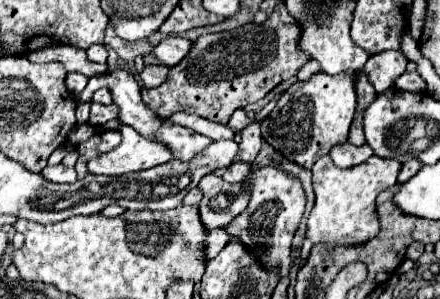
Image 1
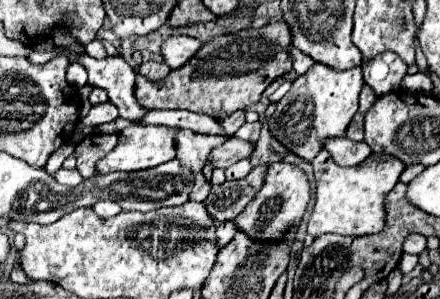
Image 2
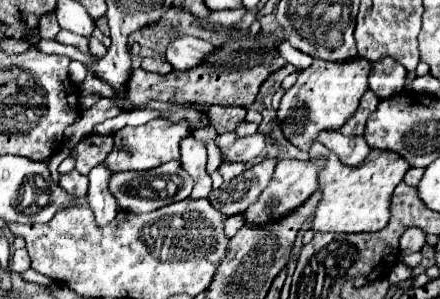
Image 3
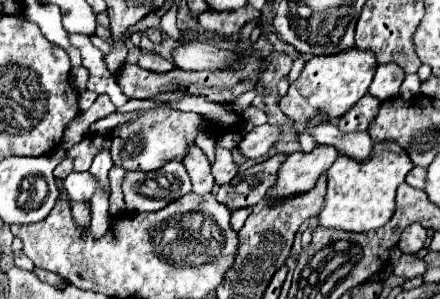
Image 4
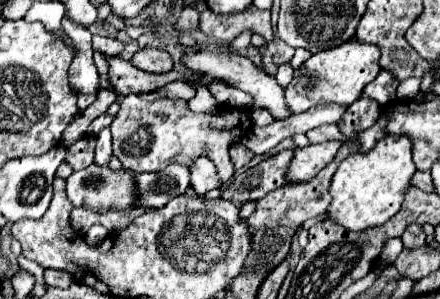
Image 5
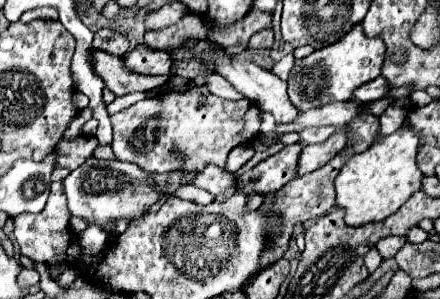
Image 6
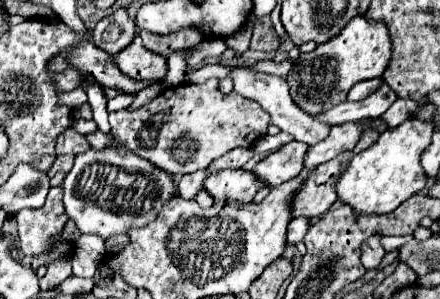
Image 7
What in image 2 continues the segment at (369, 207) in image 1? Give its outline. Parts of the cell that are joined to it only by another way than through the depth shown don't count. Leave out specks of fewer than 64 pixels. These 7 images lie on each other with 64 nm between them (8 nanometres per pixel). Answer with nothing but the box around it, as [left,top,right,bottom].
[308,150,404,238]

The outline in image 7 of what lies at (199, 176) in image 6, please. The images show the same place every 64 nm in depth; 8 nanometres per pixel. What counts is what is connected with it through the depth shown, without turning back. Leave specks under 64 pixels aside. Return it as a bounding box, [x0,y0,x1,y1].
[204,170,260,202]

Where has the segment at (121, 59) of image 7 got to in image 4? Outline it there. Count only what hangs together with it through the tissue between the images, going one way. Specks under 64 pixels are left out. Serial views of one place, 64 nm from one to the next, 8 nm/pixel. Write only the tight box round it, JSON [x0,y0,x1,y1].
[138,54,174,72]

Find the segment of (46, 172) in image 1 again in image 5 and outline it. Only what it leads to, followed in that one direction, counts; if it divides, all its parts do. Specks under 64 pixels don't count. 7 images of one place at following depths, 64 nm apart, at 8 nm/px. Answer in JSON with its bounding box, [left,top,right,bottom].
[66,164,134,212]

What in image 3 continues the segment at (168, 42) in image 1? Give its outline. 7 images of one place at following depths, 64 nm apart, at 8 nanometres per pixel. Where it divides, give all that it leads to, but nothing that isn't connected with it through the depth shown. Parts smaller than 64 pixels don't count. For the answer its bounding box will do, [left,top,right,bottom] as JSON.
[166,36,212,70]

